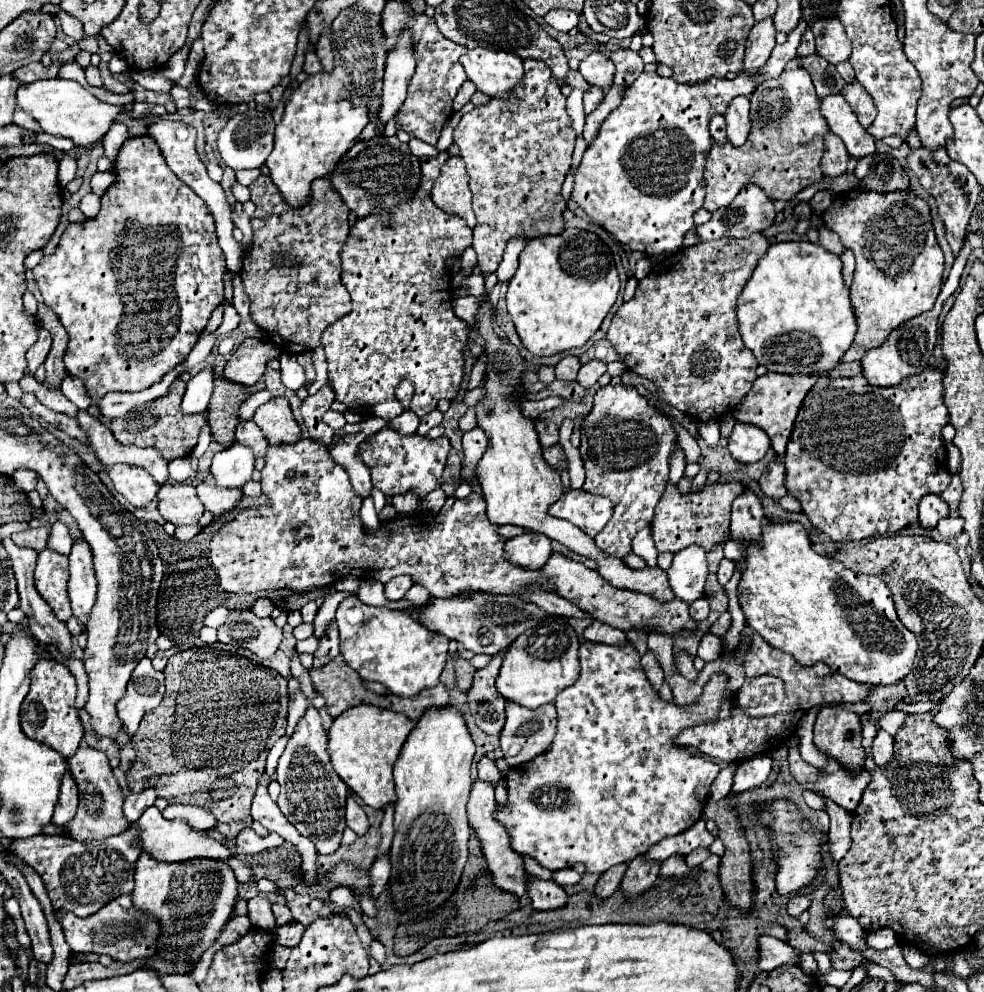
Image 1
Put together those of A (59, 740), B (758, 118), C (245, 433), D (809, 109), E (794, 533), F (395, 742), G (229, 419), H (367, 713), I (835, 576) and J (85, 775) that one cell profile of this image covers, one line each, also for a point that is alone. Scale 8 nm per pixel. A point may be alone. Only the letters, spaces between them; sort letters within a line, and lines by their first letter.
A
B D
C
E I
F H
G
J

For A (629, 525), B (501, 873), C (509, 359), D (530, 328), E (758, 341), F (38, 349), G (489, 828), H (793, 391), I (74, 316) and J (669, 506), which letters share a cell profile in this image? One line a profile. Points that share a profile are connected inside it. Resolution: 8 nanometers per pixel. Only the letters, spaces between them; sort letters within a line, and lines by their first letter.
A
B G
C
D
E
F
H
I
J

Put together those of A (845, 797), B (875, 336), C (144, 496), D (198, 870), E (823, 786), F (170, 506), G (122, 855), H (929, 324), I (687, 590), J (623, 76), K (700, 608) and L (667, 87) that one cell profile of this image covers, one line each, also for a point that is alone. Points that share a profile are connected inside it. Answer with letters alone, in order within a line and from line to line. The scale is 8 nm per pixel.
A E
B
C
D
F
G
H
I
J
K
L

